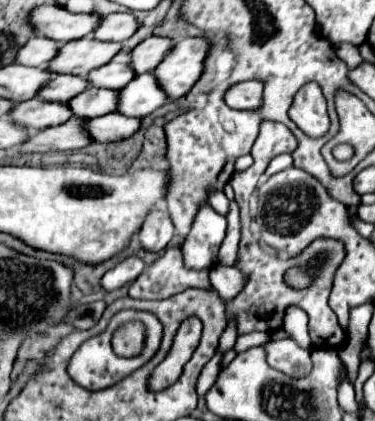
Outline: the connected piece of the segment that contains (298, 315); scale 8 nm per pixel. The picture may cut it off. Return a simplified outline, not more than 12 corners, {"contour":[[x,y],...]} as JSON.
{"contour":[[289,307],[283,329],[293,341],[311,349],[307,335],[307,313]]}

